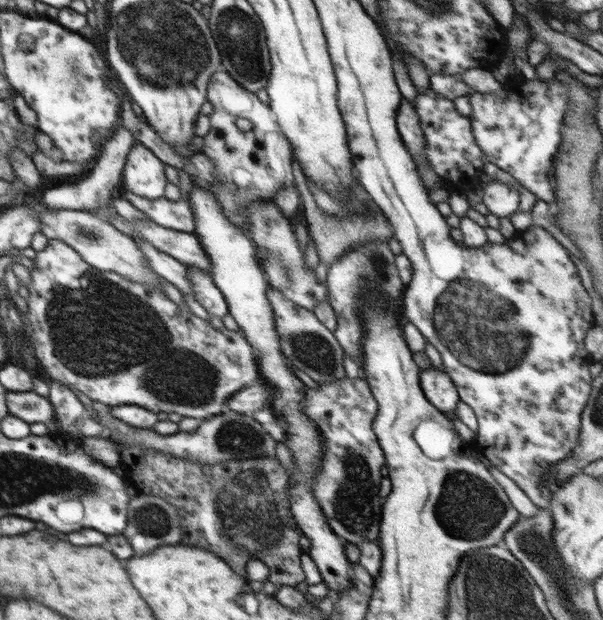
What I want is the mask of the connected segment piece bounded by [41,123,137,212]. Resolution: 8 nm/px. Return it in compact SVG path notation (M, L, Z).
M116 125L114 132L110 138L107 138L102 143L98 156L96 157L95 166L92 166L92 171L84 179L76 183L59 183L46 192L41 199L42 206L48 210L78 210L78 211L99 211L104 204L108 203L114 196L113 188L123 182L123 170L127 161L127 154L130 149L136 145L136 136L134 132L126 130L126 127Z

